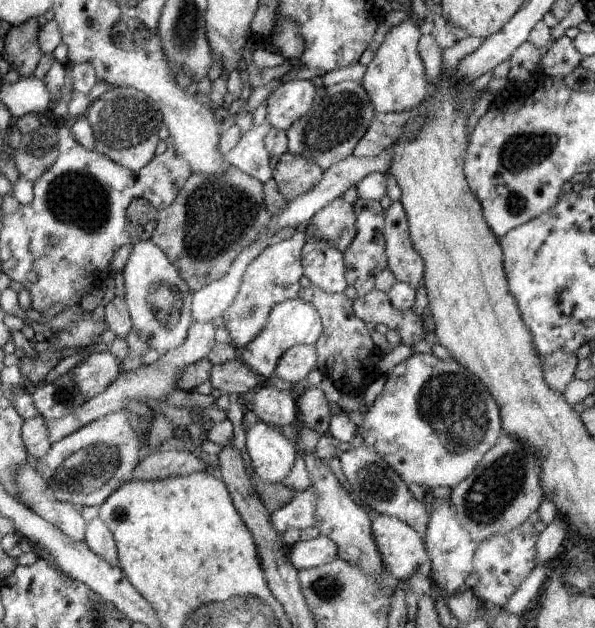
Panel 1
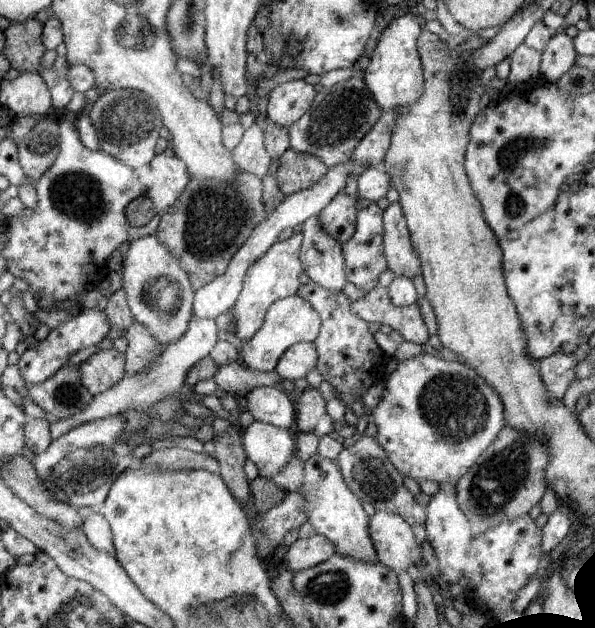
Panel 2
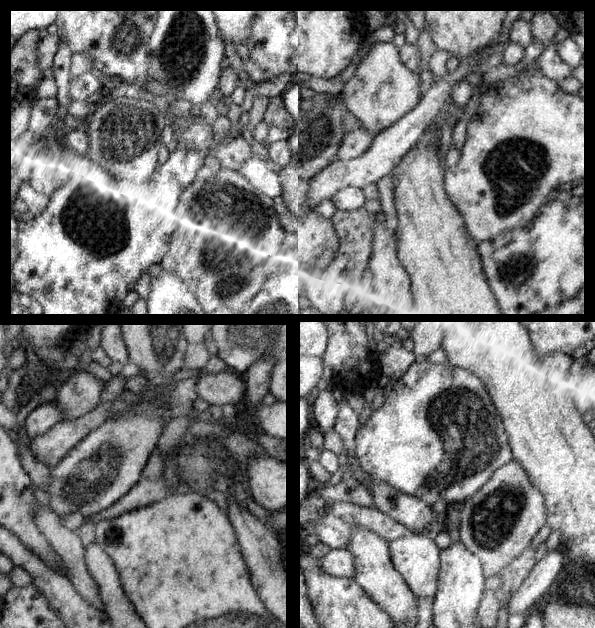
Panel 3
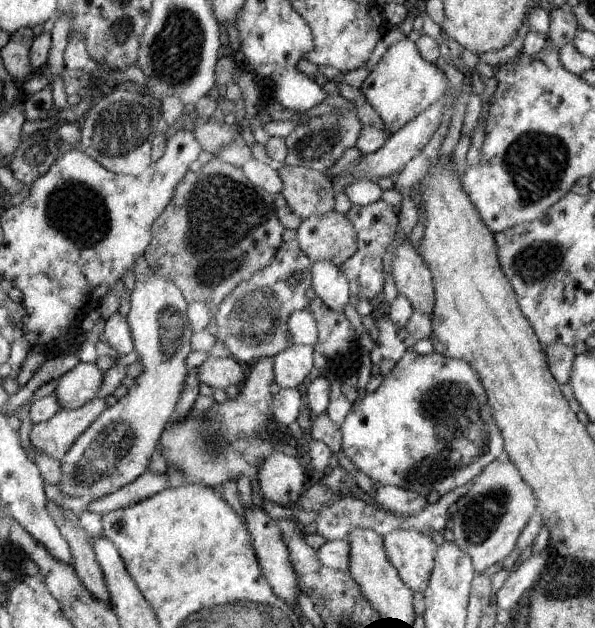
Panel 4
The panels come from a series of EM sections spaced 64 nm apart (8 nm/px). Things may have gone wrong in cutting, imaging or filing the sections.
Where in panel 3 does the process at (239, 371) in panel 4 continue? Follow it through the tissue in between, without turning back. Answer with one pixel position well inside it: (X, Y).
(228, 389)

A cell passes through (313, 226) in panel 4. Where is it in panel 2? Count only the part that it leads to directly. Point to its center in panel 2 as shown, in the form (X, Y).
(339, 219)

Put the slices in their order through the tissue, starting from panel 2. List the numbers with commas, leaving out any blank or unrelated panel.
2, 1, 3, 4

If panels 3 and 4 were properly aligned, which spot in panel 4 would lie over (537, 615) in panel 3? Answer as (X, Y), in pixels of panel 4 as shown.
(528, 605)

